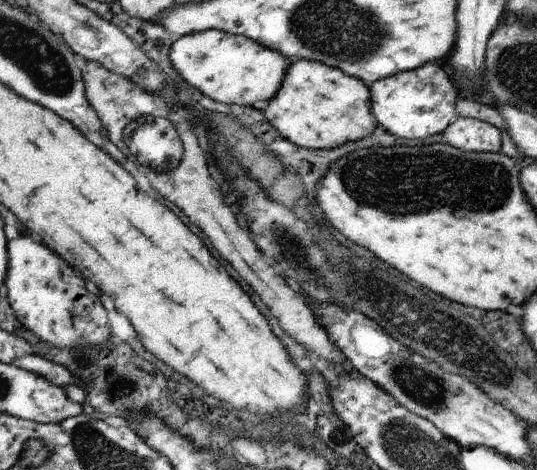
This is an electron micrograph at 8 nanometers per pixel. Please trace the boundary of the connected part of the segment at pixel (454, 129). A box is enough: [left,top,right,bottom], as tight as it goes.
[443,116,503,153]

